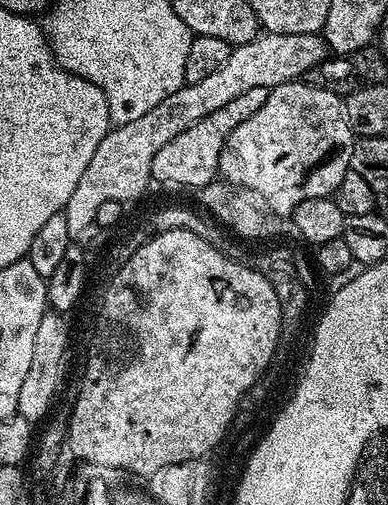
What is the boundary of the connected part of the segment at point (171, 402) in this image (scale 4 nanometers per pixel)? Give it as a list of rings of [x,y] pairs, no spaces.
[[[171,229],[154,234],[146,243],[144,240],[130,259],[113,274],[110,283],[113,291],[107,291],[109,303],[101,303],[105,306],[105,323],[101,323],[101,331],[91,331],[93,344],[89,347],[89,360],[85,363],[85,376],[81,379],[81,392],[76,392],[73,412],[69,418],[73,448],[76,448],[77,454],[99,463],[130,467],[134,471],[153,471],[162,463],[185,459],[185,456],[205,451],[213,439],[225,439],[225,422],[229,419],[237,395],[245,390],[257,371],[264,367],[276,339],[279,297],[275,297],[275,289],[271,289],[271,281],[267,281],[267,277],[256,266],[248,262],[237,263],[223,256],[218,249],[212,248],[203,238],[187,229]]]

